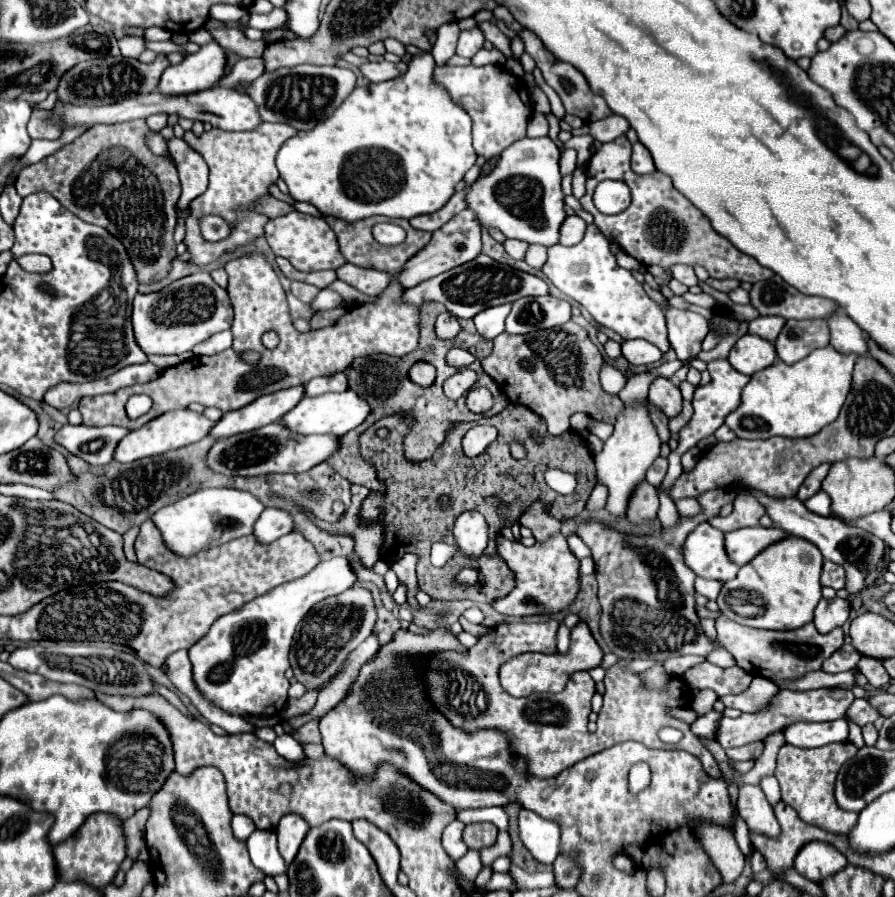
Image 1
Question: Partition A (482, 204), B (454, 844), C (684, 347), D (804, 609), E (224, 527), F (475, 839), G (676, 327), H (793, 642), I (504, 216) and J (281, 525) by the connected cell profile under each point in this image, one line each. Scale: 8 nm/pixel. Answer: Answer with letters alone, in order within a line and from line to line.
A I
B
C G
D
E
F
H
J

